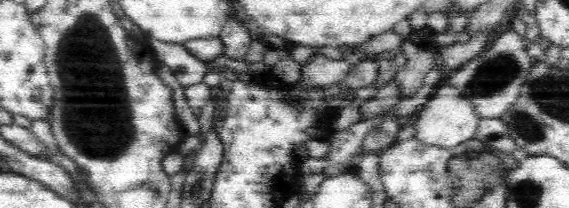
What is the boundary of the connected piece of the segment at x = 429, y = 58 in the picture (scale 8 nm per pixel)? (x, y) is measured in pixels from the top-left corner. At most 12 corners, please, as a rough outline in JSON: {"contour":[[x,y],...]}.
{"contour":[[403,45],[396,74],[400,100],[416,92],[436,64],[436,47]]}

